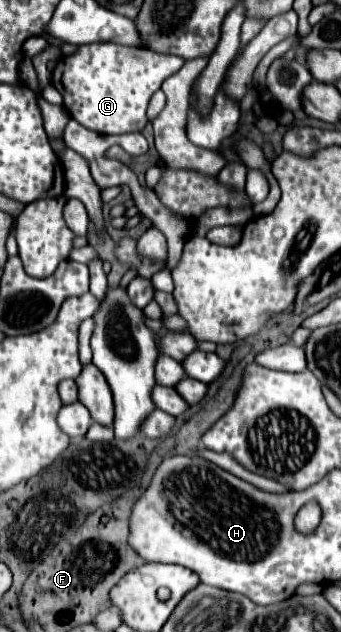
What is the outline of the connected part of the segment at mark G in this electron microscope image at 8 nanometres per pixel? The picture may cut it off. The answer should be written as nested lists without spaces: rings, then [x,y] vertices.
[[[92,43],[62,57],[52,71],[52,85],[64,97],[70,115],[84,127],[104,135],[142,131],[148,123],[148,99],[160,89],[164,79],[174,75],[184,61],[176,55],[152,53],[146,49],[116,43]]]

